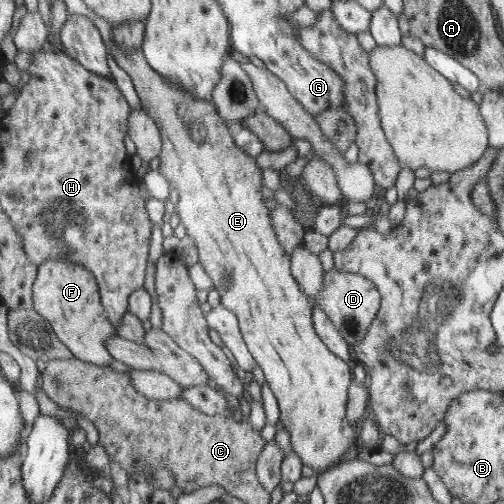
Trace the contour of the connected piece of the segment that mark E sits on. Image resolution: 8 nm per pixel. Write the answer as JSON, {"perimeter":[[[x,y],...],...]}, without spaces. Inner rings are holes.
{"perimeter":[[[112,37],[110,52],[117,64],[130,75],[148,116],[161,128],[164,146],[158,156],[158,170],[168,179],[170,190],[174,192],[175,213],[186,227],[187,242],[197,246],[199,262],[220,294],[221,304],[237,316],[242,338],[262,368],[279,404],[279,419],[290,434],[292,452],[301,457],[303,464],[314,469],[314,473],[328,471],[348,458],[352,446],[356,446],[355,422],[348,418],[349,386],[354,381],[353,363],[347,363],[334,353],[314,328],[314,306],[293,276],[292,261],[288,260],[285,246],[277,236],[270,210],[262,202],[260,170],[254,164],[256,157],[238,146],[212,100],[200,100],[166,80],[166,76],[150,68],[142,48],[130,55]]]}

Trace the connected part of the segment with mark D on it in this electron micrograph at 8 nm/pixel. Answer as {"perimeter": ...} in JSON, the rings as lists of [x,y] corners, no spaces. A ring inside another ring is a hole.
{"perimeter":[[[335,268],[331,271],[324,271],[324,288],[317,295],[316,305],[329,315],[341,335],[349,341],[350,345],[359,343],[373,326],[378,311],[381,310],[381,293],[377,285],[368,280],[365,276],[352,273],[343,273]]]}

